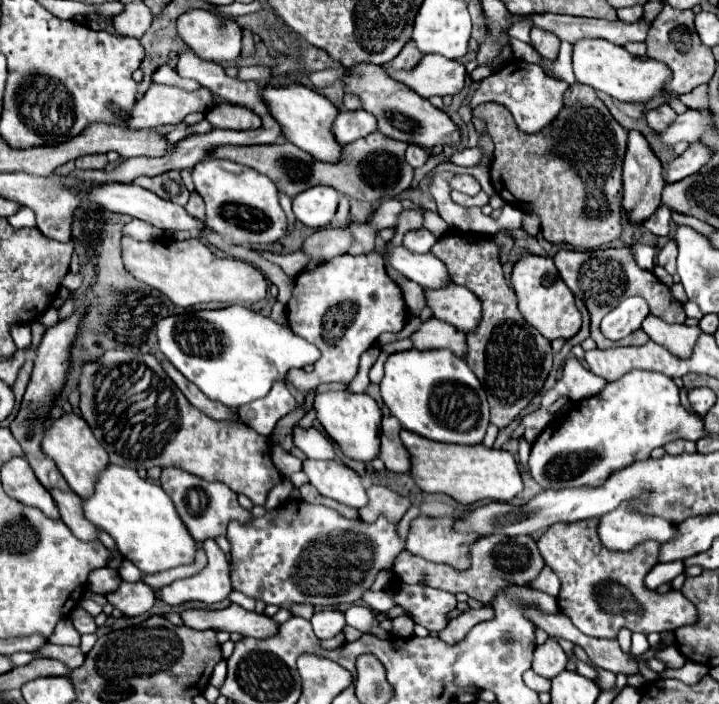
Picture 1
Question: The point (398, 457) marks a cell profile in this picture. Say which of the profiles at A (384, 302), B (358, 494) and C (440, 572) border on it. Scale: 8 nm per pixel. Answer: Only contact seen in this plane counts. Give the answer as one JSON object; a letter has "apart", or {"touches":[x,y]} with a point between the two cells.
{"A":"apart","B":"apart","C":"apart"}

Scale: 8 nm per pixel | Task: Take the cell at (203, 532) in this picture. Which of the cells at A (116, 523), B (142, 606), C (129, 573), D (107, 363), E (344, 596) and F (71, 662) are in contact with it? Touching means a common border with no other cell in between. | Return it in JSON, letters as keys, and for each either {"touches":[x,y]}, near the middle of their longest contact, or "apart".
{"A":{"touches":[177,512]},"B":"apart","C":"apart","D":{"touches":[202,478]},"E":{"touches":[239,522]},"F":"apart"}

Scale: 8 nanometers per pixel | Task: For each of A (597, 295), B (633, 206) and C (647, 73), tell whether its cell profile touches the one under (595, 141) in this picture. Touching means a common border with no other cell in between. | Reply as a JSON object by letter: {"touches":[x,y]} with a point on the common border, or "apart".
{"A":{"touches":[588,250]},"B":{"touches":[622,181]},"C":{"touches":[586,84]}}

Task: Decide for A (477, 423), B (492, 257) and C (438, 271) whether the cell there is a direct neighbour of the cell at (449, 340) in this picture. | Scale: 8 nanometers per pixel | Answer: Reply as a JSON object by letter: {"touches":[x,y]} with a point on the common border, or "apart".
{"A":{"touches":[439,348]},"B":{"touches":[466,345]},"C":"apart"}

